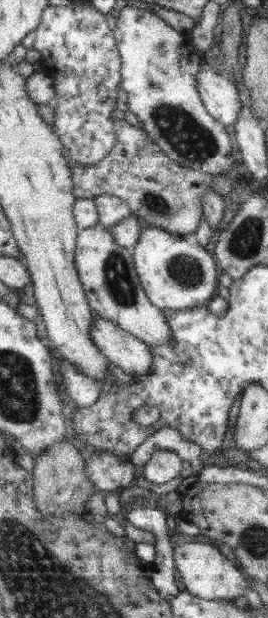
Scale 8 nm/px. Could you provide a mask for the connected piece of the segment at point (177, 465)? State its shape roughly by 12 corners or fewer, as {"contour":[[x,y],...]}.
{"contour":[[157,450],[141,472],[147,481],[171,482],[183,460],[171,451]]}

